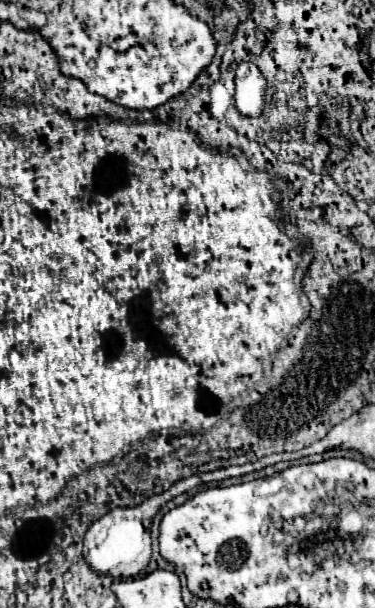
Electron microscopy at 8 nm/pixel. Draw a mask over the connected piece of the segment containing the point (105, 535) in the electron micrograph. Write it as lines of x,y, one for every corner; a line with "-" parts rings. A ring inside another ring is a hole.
142,503
140,507
132,509
112,509
104,517
100,517
96,523
90,525
90,529
84,535
84,559
90,565
92,571
98,575
108,577
136,577
148,563
152,555
152,539
150,539
150,513
146,513
146,507
150,503

